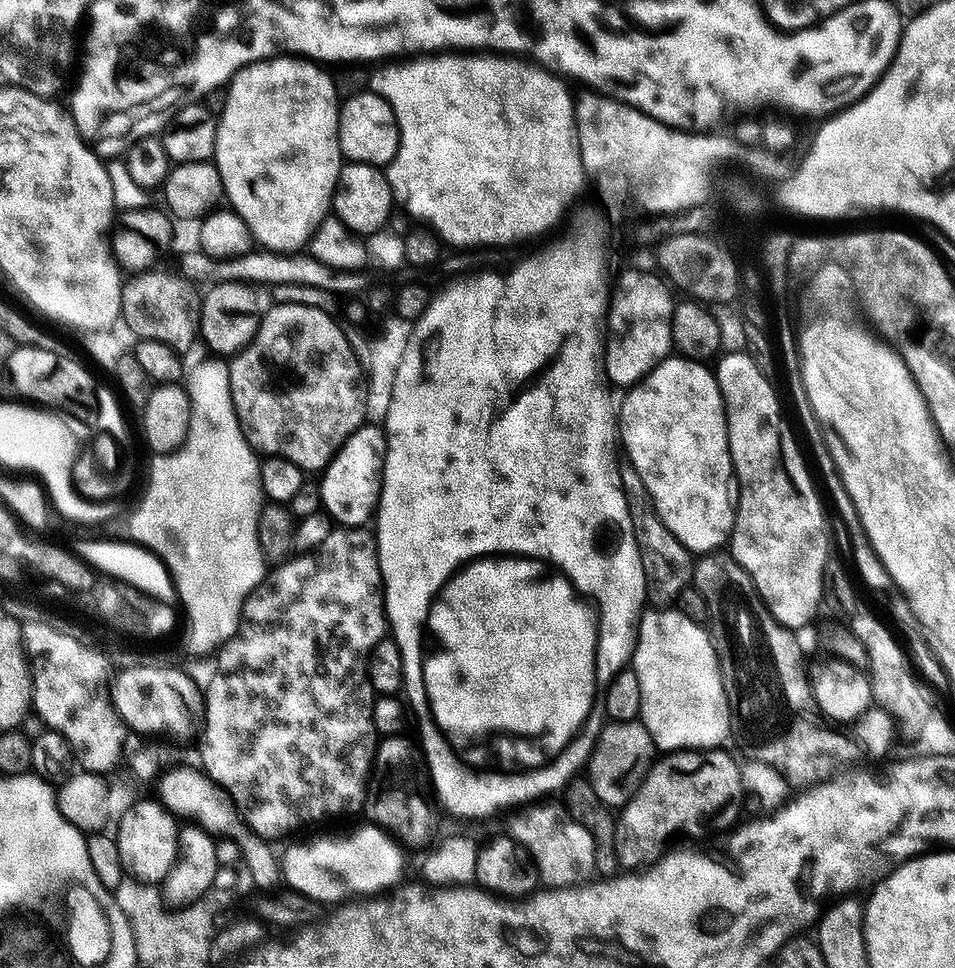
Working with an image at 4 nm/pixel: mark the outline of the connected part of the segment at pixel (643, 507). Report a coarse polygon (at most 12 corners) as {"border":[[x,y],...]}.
{"border":[[621,471],[646,574],[647,603],[675,605],[693,553],[654,510],[646,482]]}

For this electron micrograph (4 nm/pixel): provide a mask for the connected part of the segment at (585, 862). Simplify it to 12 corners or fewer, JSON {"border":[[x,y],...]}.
{"border":[[532,802],[507,835],[548,888],[593,879],[596,847],[563,803]]}

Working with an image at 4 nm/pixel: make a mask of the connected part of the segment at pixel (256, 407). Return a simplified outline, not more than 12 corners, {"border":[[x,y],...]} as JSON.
{"border":[[267,307],[228,365],[253,451],[320,472],[365,371],[320,308]]}

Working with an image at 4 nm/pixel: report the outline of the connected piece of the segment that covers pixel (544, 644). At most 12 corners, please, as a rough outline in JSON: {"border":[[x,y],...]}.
{"border":[[477,558],[432,601],[430,718],[539,768],[598,700],[563,572]]}

